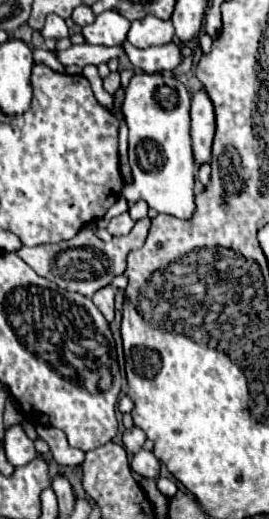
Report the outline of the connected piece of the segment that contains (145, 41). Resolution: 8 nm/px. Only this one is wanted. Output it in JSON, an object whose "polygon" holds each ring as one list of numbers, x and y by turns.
{"polygon":[[145,16,141,20,131,22,127,40,137,48,149,48,149,46,161,46,169,44,173,40,173,24,167,20,159,20,153,16]]}

